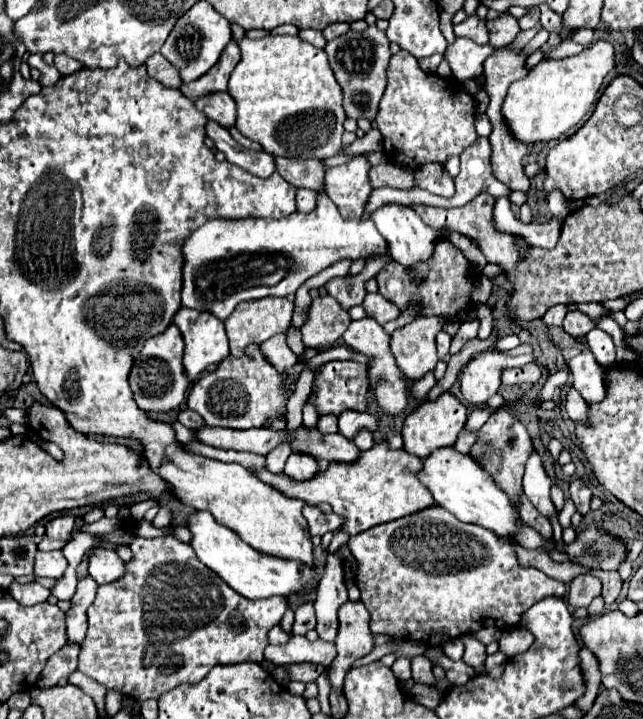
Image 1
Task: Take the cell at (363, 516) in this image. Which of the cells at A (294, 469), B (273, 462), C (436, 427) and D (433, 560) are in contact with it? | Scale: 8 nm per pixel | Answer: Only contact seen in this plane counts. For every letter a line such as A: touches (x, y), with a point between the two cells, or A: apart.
A: touches (299, 479)
B: touches (273, 472)
C: touches (411, 453)
D: touches (391, 520)

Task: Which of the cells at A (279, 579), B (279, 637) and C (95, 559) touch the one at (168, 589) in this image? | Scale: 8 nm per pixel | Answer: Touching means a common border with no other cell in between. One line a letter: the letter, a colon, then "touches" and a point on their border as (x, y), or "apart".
A: touches (224, 580)
B: touches (268, 631)
C: touches (117, 578)

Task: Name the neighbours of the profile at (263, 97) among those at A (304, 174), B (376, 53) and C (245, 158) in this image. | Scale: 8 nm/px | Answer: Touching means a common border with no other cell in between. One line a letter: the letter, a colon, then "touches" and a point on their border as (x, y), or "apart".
A: touches (298, 158)
B: touches (336, 82)
C: touches (270, 152)

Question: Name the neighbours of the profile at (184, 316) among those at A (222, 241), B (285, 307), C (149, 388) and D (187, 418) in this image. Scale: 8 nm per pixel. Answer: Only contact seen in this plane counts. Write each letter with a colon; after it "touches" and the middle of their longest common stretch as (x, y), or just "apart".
A: touches (205, 311)
B: touches (227, 337)
C: touches (182, 353)
D: apart

